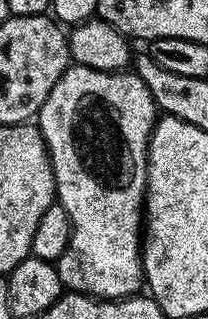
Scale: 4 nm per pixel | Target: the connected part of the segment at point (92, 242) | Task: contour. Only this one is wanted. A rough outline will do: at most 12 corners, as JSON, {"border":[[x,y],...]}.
{"border":[[74,63],[37,124],[71,238],[64,290],[144,288],[135,72]]}

